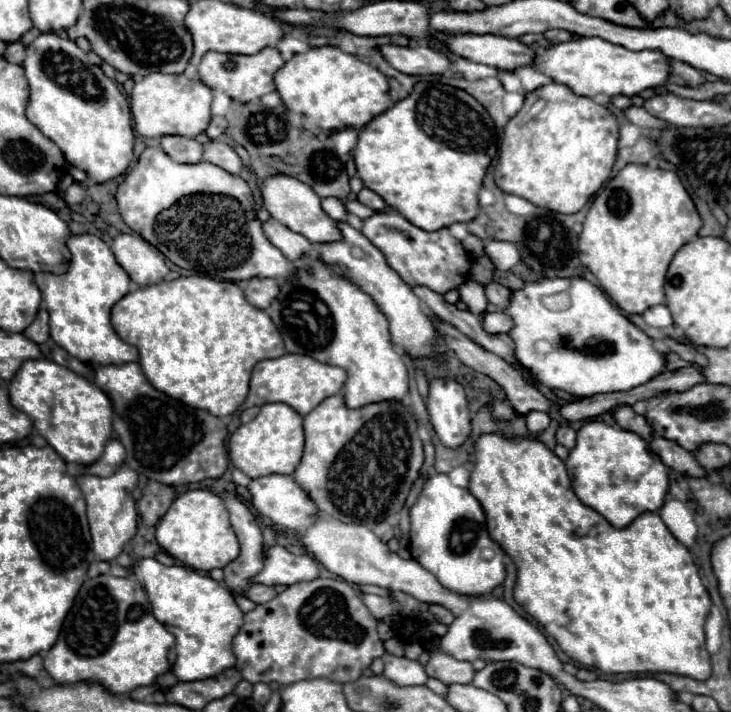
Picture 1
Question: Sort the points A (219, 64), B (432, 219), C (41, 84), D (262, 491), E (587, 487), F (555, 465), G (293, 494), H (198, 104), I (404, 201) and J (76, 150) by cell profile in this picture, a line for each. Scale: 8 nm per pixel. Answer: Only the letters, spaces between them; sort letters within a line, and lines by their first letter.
A
B I
C J
D G
E
F
H

